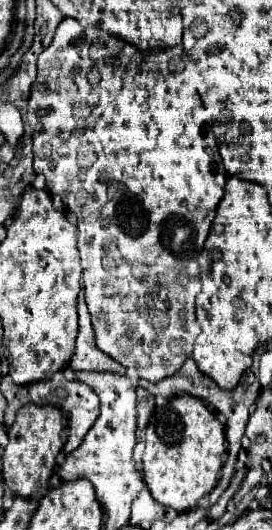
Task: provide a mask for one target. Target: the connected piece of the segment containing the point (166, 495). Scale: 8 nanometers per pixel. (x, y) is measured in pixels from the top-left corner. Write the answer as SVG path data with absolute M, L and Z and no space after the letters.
M191 394L171 398L153 414L145 430L143 464L145 484L151 496L161 506L173 508L179 514L193 510L199 500L217 486L225 450L225 430L205 402Z

